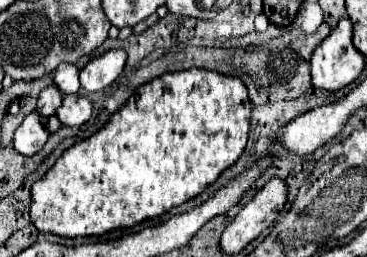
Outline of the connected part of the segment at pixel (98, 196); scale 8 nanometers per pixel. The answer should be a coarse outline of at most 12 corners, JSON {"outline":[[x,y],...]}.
{"outline":[[204,68],[142,84],[32,186],[30,220],[102,236],[198,196],[250,98]]}

